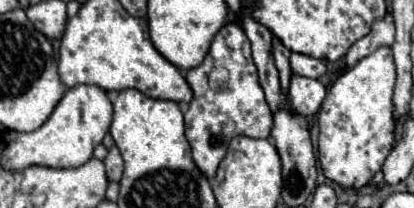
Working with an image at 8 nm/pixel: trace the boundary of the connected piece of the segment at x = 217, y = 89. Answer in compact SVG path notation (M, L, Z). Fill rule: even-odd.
M227 23L215 35L205 61L189 69L185 79L193 91L193 99L185 113L185 137L191 143L195 165L213 179L235 135L245 133L247 137L267 139L273 127L273 113L259 85L257 69L251 59L251 45L243 29L235 23Z

